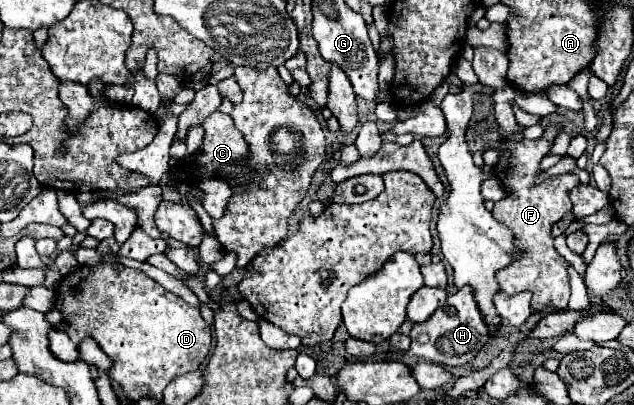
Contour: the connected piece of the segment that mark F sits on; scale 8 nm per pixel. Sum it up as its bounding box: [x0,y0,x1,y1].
[492,124,580,310]

